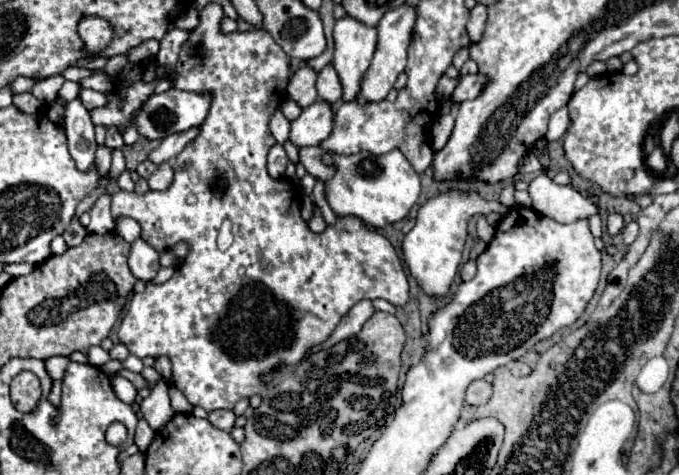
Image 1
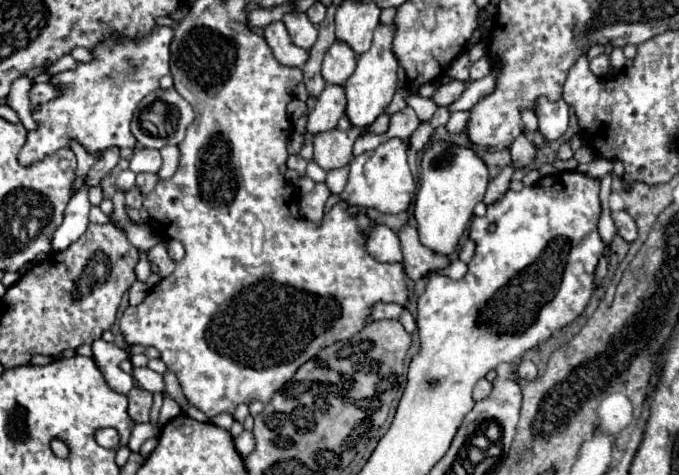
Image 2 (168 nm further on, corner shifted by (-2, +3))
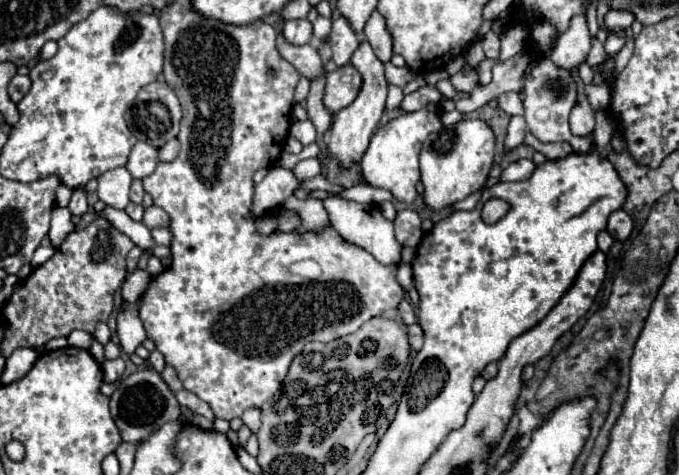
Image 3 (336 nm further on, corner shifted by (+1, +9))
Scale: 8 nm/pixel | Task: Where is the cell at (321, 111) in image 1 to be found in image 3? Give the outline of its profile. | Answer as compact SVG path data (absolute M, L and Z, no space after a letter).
M349 63L349 65L337 67L335 71L327 73L323 103L331 113L337 113L349 103L353 103L359 89L361 89L361 75L353 65Z

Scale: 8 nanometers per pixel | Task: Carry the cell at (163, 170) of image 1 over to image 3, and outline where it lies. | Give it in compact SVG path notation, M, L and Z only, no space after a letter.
M171 139L159 149L159 161L173 161L177 157L177 151L179 151L179 143L177 139Z

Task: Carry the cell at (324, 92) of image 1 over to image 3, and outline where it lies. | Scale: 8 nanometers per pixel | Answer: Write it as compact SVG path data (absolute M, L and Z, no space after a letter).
M333 15L333 29L331 29L331 39L329 39L329 47L333 51L333 61L335 65L345 65L349 63L351 55L355 53L355 49L359 47L361 39L359 35L351 29L349 21L343 15Z

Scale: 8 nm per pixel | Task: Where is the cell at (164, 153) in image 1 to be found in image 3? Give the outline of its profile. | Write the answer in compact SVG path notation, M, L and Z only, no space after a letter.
M137 141L137 145L133 147L129 161L127 161L127 171L131 173L133 179L145 179L149 173L153 173L153 169L159 163L159 155L157 149L151 147L149 143L141 143Z

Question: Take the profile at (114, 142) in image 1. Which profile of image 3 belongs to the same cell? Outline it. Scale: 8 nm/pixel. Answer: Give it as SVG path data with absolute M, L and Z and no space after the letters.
M77 187L73 191L73 197L71 197L71 201L69 201L67 207L69 207L71 215L75 215L75 217L85 215L87 213L87 193L81 187Z

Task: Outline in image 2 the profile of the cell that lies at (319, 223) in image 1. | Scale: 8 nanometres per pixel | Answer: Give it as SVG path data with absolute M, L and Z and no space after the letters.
M316 183L316 187L310 191L310 193L304 193L302 199L300 199L300 213L320 225L322 223L322 217L324 217L324 207L326 207L326 201L330 197L330 189L324 185L324 183Z

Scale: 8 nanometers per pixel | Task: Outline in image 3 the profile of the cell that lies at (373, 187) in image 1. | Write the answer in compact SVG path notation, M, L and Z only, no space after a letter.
M433 105L431 109L423 107L415 113L401 115L397 119L389 121L387 125L379 127L375 131L375 135L371 137L369 149L365 151L365 155L361 159L361 169L363 169L365 181L373 187L381 187L381 189L391 191L395 195L395 199L399 199L399 201L413 203L413 199L417 197L415 185L421 179L421 175L419 175L421 145L427 139L427 135L431 135L443 127L439 111L441 111L439 105Z

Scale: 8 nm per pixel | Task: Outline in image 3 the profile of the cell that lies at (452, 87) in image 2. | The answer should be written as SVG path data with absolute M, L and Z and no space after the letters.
M427 85L427 87L421 87L421 89L417 89L417 91L409 93L409 95L405 95L403 101L401 101L401 109L407 111L407 113L419 111L421 107L427 107L429 103L439 103L441 97L443 97L443 95L439 93L439 89Z

